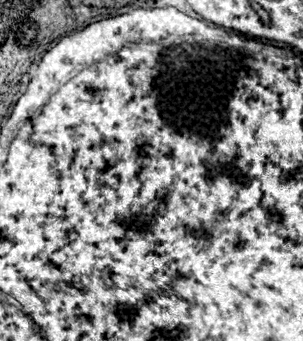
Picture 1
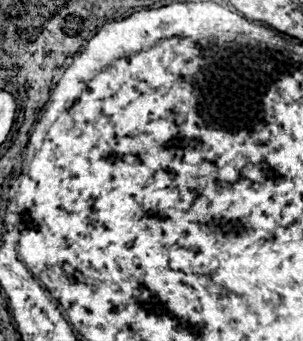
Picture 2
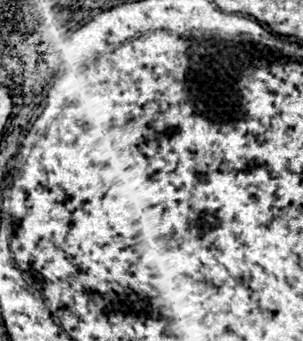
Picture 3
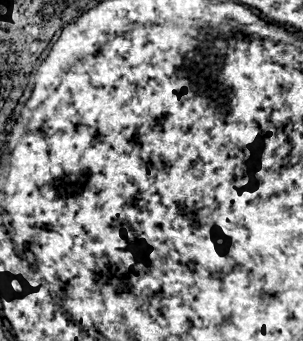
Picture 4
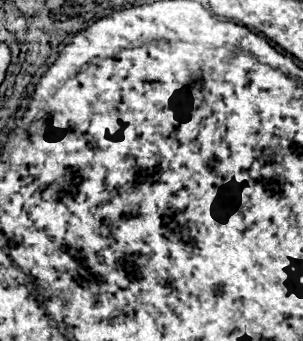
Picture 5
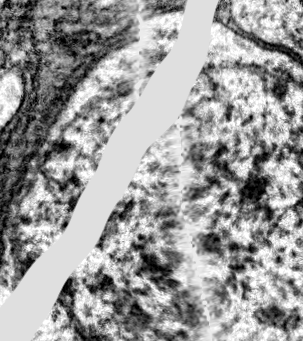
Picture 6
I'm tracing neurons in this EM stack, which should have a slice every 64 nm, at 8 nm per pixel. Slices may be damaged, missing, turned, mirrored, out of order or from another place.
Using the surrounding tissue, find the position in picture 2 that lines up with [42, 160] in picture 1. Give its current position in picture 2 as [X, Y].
[75, 148]

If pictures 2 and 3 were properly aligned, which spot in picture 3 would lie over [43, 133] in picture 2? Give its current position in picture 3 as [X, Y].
[32, 139]

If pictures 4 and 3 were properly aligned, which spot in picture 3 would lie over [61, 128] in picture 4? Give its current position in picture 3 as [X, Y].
[76, 146]

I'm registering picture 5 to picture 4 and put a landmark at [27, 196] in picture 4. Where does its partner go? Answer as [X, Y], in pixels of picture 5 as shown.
[15, 196]

